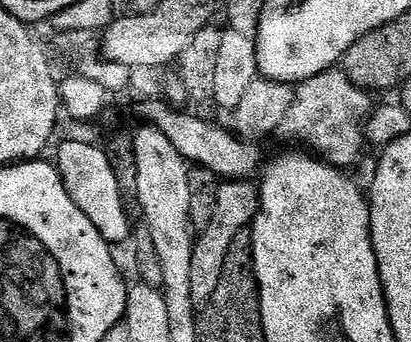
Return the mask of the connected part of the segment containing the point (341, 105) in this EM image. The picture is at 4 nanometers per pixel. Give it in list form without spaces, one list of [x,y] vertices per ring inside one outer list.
[[[341,69],[325,70],[323,74],[297,83],[294,99],[277,133],[283,134],[290,142],[303,142],[311,146],[306,148],[329,166],[353,167],[363,153],[364,131],[372,113],[370,98],[367,91],[349,82]]]

